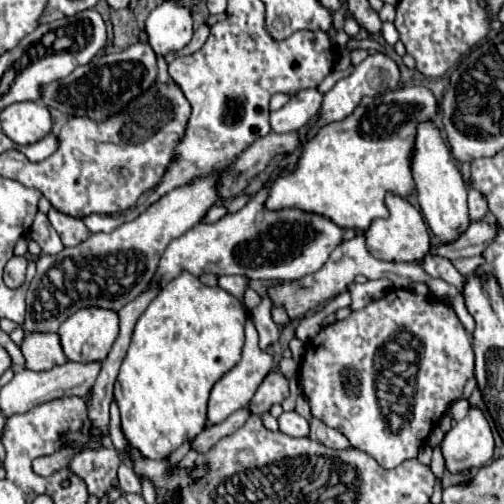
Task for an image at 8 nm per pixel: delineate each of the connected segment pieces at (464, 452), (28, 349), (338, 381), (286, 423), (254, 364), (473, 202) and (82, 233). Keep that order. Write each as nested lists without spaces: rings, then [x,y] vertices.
[[[472,407],[468,415],[446,433],[440,449],[446,469],[452,475],[486,465],[492,459],[494,437],[484,413]]]
[[[26,333],[20,351],[26,359],[26,367],[32,371],[52,369],[66,361],[56,333]]]
[[[390,289],[382,299],[372,301],[370,305],[366,305],[360,311],[352,311],[342,321],[326,325],[314,339],[308,341],[308,345],[306,345],[306,357],[304,357],[302,365],[300,365],[300,377],[302,377],[302,383],[304,383],[304,395],[310,401],[312,417],[324,421],[328,427],[338,429],[342,435],[346,435],[346,439],[350,441],[352,447],[362,449],[364,453],[368,453],[370,457],[374,457],[386,469],[394,469],[402,461],[414,459],[418,455],[418,451],[426,443],[430,431],[438,425],[440,417],[446,413],[446,409],[452,405],[452,401],[456,401],[462,395],[464,385],[466,385],[466,381],[472,375],[474,375],[472,341],[470,341],[468,331],[464,329],[464,325],[456,317],[456,313],[450,307],[446,307],[444,303],[438,303],[434,297],[430,297],[430,295],[416,295],[416,293],[408,291],[408,289]]]
[[[296,411],[290,413],[282,413],[278,417],[280,423],[280,431],[288,437],[308,437],[310,427],[308,427],[308,419],[304,419],[302,415],[298,415]]]
[[[248,319],[246,321],[246,341],[244,341],[244,347],[242,347],[242,359],[214,385],[214,389],[210,393],[210,401],[208,401],[208,423],[220,423],[228,415],[232,415],[234,411],[238,411],[240,407],[246,407],[250,403],[252,395],[256,393],[258,385],[270,373],[272,367],[274,367],[274,357],[258,347],[258,331],[252,325],[252,321]]]
[[[470,189],[470,191],[468,191],[468,209],[470,209],[470,219],[472,219],[472,221],[480,221],[480,219],[488,213],[486,197],[484,197],[480,191]]]
[[[50,209],[48,211],[48,219],[52,223],[52,227],[58,231],[64,247],[76,247],[80,245],[84,239],[90,237],[90,231],[86,229],[86,225],[82,223],[82,219],[76,219],[76,217],[70,217],[70,215],[64,215],[56,209]]]

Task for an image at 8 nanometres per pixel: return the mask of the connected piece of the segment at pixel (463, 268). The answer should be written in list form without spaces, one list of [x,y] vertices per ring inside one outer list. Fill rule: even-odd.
[[[476,255],[476,257],[468,257],[468,259],[454,259],[452,263],[454,263],[454,267],[462,275],[470,275],[470,273],[474,273],[484,263],[484,257],[482,255]]]

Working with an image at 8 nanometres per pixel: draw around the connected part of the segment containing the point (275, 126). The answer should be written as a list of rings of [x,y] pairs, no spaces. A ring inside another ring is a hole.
[[[304,89],[294,95],[282,109],[270,113],[270,125],[274,133],[288,133],[298,131],[300,127],[308,125],[322,105],[322,93],[318,89]]]

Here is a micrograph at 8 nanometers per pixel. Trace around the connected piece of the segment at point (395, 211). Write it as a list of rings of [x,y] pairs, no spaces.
[[[388,193],[386,197],[386,207],[390,211],[388,219],[374,219],[372,225],[364,231],[366,237],[366,247],[370,255],[374,255],[380,261],[390,261],[390,263],[414,263],[426,257],[430,249],[430,235],[428,227],[424,223],[422,213],[410,205],[410,201],[396,197]]]

